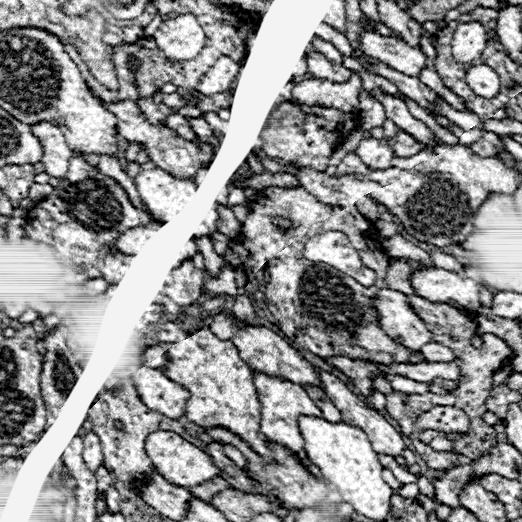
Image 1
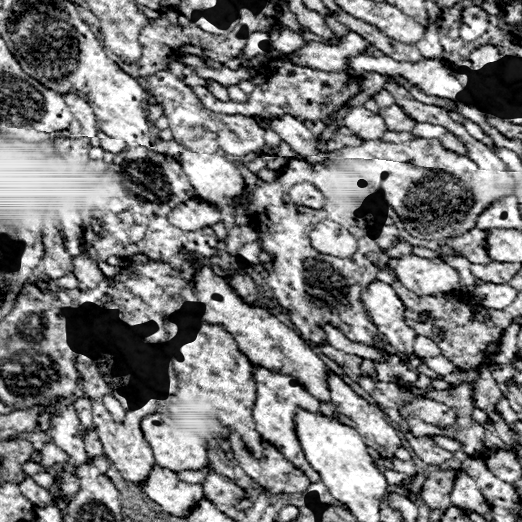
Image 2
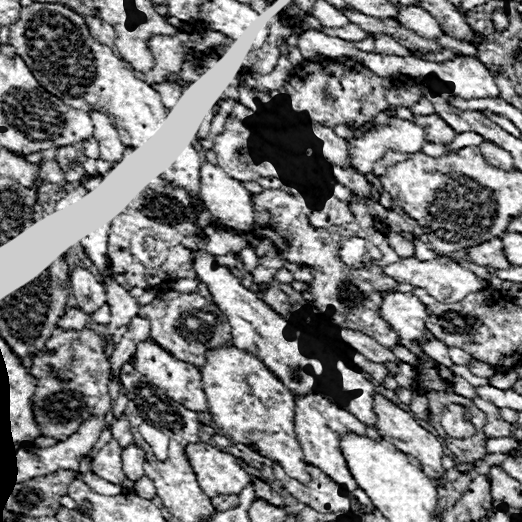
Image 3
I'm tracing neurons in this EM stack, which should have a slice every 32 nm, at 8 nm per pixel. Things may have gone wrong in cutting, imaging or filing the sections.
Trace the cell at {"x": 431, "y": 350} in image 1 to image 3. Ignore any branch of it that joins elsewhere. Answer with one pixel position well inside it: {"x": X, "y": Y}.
{"x": 460, "y": 358}

